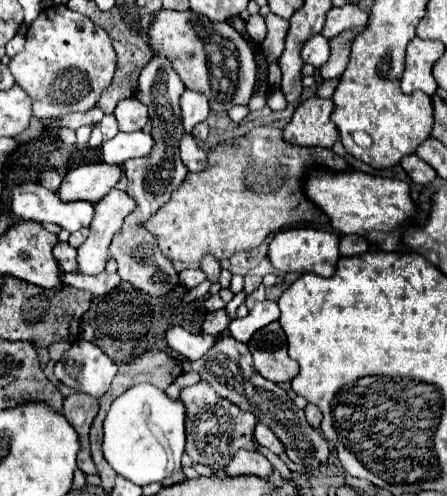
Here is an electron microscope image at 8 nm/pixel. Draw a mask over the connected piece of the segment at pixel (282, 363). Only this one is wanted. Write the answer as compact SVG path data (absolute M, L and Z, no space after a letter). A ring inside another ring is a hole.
M278 321L258 329L250 343L254 367L262 377L274 383L288 383L298 375L298 363L290 359L286 347L286 335Z

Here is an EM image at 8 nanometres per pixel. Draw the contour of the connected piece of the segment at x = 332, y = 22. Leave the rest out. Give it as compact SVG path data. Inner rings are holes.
M346 3L344 7L332 7L326 15L326 25L322 29L322 35L326 39L332 39L332 37L336 37L338 33L342 33L350 27L360 29L360 27L366 25L366 19L368 19L368 13L360 11L352 3Z

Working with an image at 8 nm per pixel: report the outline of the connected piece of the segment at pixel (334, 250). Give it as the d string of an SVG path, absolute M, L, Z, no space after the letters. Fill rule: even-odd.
M289 227L286 231L278 231L268 247L268 261L280 273L316 273L320 277L330 277L336 269L338 255L338 241L336 233L328 233L314 227Z

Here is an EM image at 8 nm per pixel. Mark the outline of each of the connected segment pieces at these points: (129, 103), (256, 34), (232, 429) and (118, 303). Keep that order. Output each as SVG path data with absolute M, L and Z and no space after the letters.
M128 97L118 103L118 107L114 109L114 117L122 133L140 131L148 123L148 109L136 97Z
M250 15L250 19L246 21L246 31L250 35L252 41L262 43L266 37L266 25L264 25L264 17L262 15Z
M198 381L196 385L182 389L180 401L188 411L186 453L192 457L194 463L202 463L214 471L222 471L238 449L254 449L252 433L256 427L256 417L248 411L240 411L234 403L228 403L228 399L220 399L220 395L212 391L210 383Z
M120 283L120 287L112 289L104 297L94 297L90 311L84 315L84 321L94 329L96 345L108 353L108 357L114 359L114 363L128 363L136 355L148 351L148 349L164 349L170 351L170 347L164 343L164 333L168 327L184 327L190 333L200 333L202 323L208 315L206 309L206 297L194 299L192 303L184 301L184 295L188 289L184 285L176 285L168 295L162 297L150 297L144 295L144 291L136 291L130 283Z

